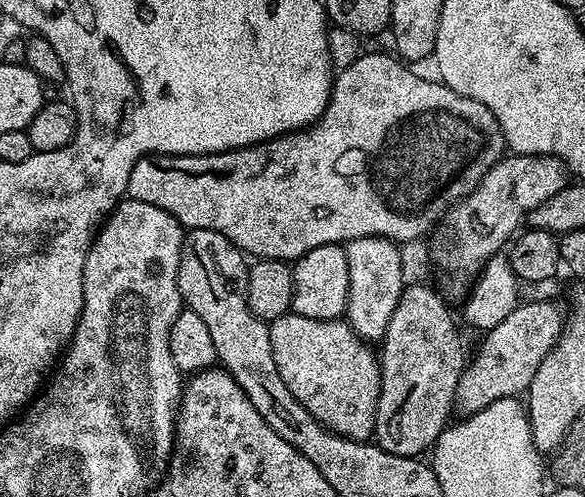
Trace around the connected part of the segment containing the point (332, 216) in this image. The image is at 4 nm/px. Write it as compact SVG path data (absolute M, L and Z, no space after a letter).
M361 53L353 64L338 70L327 109L311 127L289 131L269 140L268 143L256 143L250 147L241 147L237 151L221 151L217 155L145 155L135 165L131 176L132 198L147 201L147 205L155 205L171 213L181 222L182 228L211 229L223 233L223 237L227 237L227 241L234 243L242 253L257 259L296 261L303 257L303 253L319 249L319 245L347 244L353 239L368 235L392 239L398 245L413 243L425 234L426 238L454 203L464 199L481 184L482 177L501 160L507 148L499 121L491 113L491 109L487 109L487 105L455 93L455 89L436 78L424 79L423 76L408 71L413 69L406 66L400 58L390 55Z

